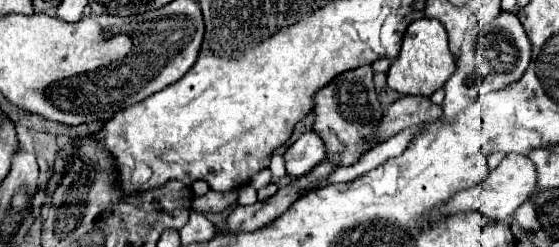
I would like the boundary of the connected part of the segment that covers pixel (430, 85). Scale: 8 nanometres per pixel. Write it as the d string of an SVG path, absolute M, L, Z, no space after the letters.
M435 19L413 21L403 37L401 51L387 71L387 85L401 95L425 95L441 89L445 81L455 73L455 57L449 49L447 31Z

